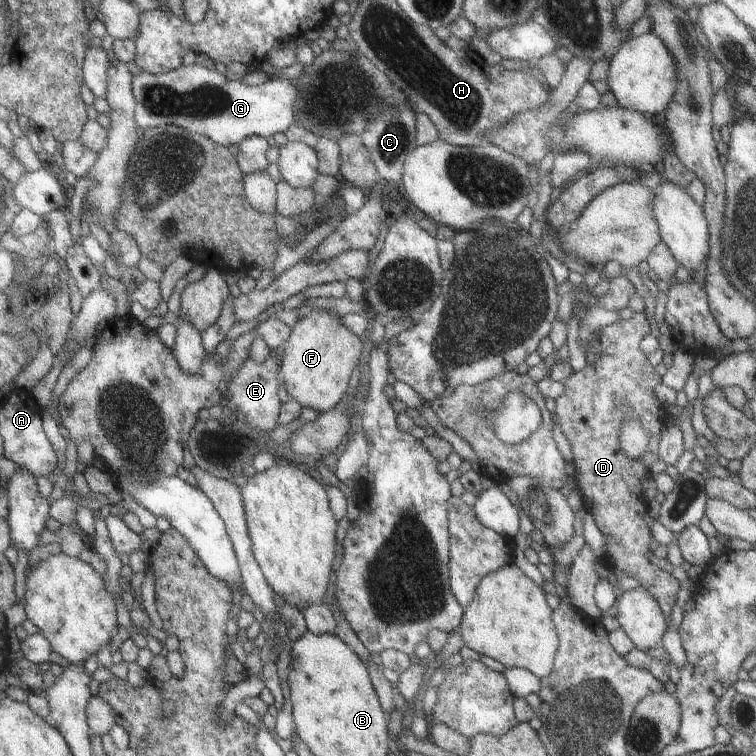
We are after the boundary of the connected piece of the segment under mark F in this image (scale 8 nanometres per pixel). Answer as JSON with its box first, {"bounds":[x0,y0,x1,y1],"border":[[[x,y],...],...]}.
{"bounds":[280,309,362,413],"border":[[[318,309],[291,327],[292,332],[283,344],[280,376],[288,394],[302,407],[325,413],[341,402],[348,390],[348,381],[354,367],[359,364],[362,344],[358,335],[342,326],[341,315]]]}

